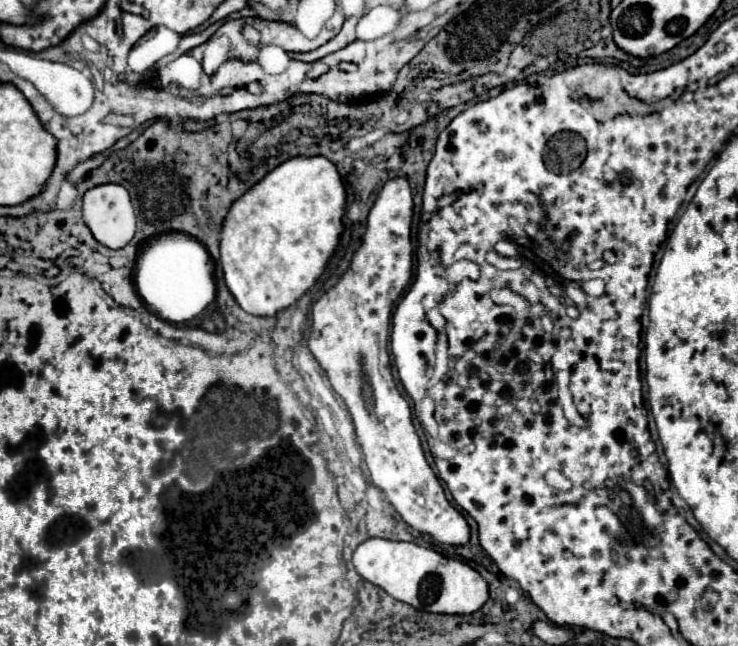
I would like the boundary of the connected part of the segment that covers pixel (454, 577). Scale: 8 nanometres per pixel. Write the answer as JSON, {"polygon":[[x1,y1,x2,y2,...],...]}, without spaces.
{"polygon":[[372,537,356,547,352,563,366,581,382,587,394,599,428,613,474,613,488,601,488,585,478,571,416,543]]}

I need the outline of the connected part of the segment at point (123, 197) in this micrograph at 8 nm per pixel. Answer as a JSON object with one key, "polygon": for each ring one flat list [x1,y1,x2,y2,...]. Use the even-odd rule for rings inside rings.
{"polygon":[[114,183,98,185,98,187,92,187,84,193,82,219,90,227,94,239,110,249,122,249,124,245,128,245,130,239,134,237,134,231,136,231,136,213,132,209,130,195,122,185,114,185]]}

